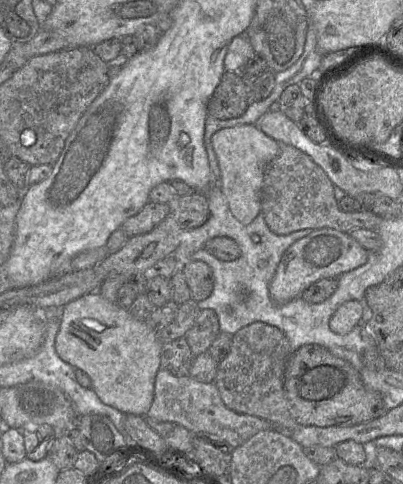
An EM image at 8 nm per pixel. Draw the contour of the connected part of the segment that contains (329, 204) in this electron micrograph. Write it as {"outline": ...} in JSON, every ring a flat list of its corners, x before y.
{"outline":[[280,145,279,153,265,168,261,210,269,229,277,235,323,228,347,233,360,228,378,232,383,219,365,208,356,212,342,211,334,185,325,171,306,153,290,145]]}

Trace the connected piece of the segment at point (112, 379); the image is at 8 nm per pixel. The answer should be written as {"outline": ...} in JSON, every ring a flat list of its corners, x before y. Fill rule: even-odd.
{"outline":[[99,290,87,293,61,308,55,339,58,356,73,367,78,383,92,389,99,399,124,414,145,417,154,398,155,378,161,368,162,340,147,322,132,317,129,310,105,299]]}

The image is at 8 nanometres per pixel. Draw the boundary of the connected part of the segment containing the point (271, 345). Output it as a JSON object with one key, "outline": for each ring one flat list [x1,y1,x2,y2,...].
{"outline":[[255,322,232,336,227,357,217,365,214,380,223,403,234,412,256,416,292,431,299,424,294,420,287,401,283,379,292,348,285,334,276,327]]}

